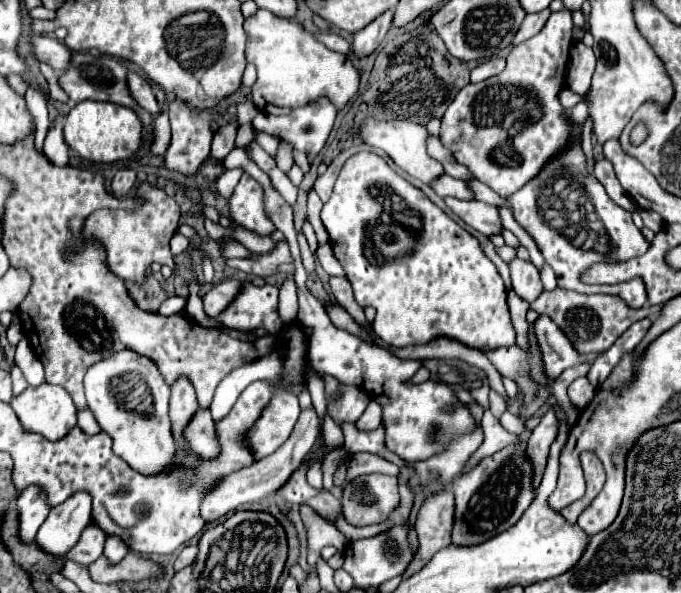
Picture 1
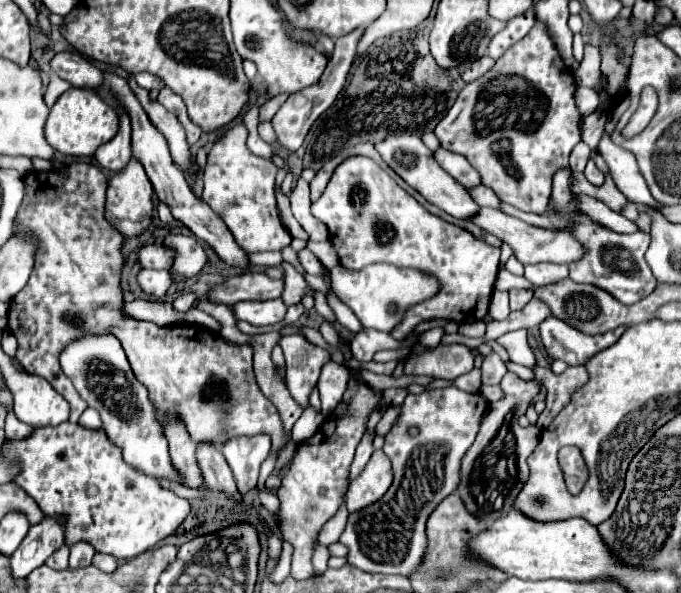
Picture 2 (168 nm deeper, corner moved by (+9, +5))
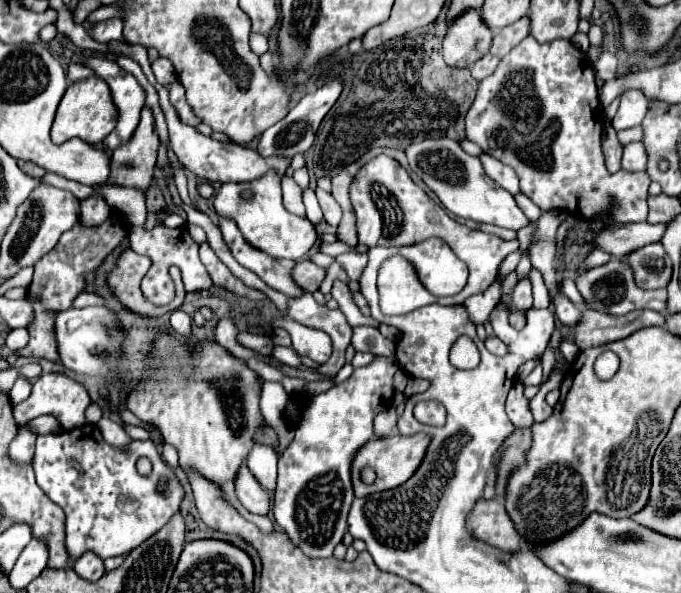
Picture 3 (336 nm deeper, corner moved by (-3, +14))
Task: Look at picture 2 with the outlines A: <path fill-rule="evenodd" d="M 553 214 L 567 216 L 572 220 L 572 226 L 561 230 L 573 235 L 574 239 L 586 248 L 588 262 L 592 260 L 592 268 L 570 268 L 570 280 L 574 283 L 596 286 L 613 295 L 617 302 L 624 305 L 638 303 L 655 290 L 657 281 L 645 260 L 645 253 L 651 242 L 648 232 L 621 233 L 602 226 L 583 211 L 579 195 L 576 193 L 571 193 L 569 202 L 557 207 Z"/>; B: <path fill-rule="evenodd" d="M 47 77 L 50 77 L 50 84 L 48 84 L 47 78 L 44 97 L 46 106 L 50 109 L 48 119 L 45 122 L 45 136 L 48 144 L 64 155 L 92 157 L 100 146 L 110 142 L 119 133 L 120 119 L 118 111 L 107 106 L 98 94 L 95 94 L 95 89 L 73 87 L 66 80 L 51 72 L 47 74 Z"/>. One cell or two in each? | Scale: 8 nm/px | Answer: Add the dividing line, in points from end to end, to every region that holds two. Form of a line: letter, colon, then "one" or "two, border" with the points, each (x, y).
A: one
B: two, border (73, 87), (65, 91), (50, 109)

